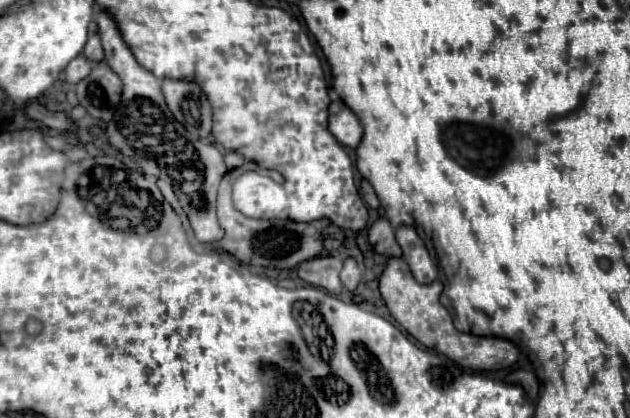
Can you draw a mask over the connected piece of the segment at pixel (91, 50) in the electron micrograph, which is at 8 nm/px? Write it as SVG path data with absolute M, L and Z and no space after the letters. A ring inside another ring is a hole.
M91 33L89 35L89 41L87 41L87 45L85 45L85 49L83 49L83 55L87 55L87 59L91 59L91 61L95 61L95 63L99 63L99 61L103 61L103 47L101 47L101 39L99 39L99 35L97 33Z

